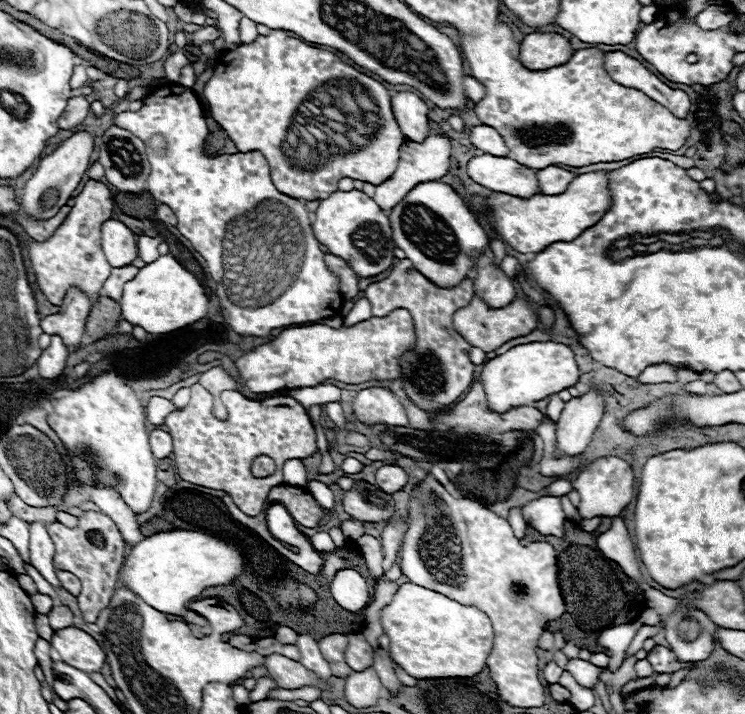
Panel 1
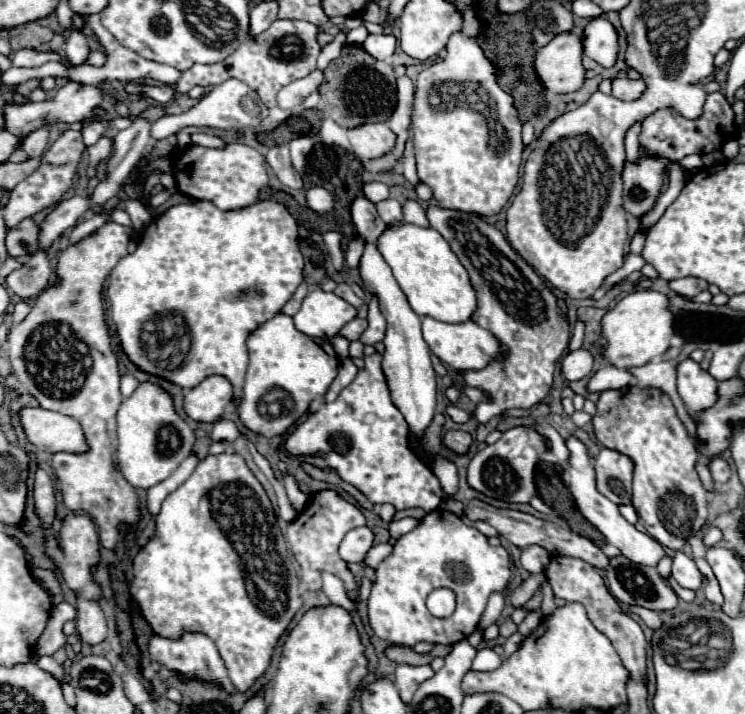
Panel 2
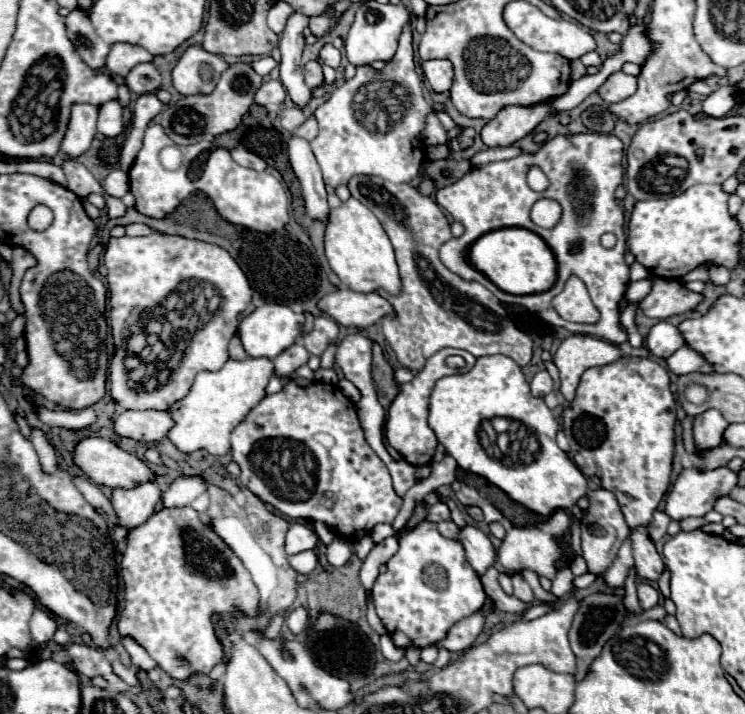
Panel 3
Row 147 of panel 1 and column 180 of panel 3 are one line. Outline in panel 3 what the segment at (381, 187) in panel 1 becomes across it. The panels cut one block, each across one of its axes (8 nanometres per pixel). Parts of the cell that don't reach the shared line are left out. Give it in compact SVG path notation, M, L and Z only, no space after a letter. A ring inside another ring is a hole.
M272 358L228 360L220 370L196 374L190 394L184 400L176 402L176 406L168 408L172 418L176 418L176 426L168 432L168 438L180 452L194 452L202 448L214 456L228 454L232 430L266 396L266 386L272 376Z

